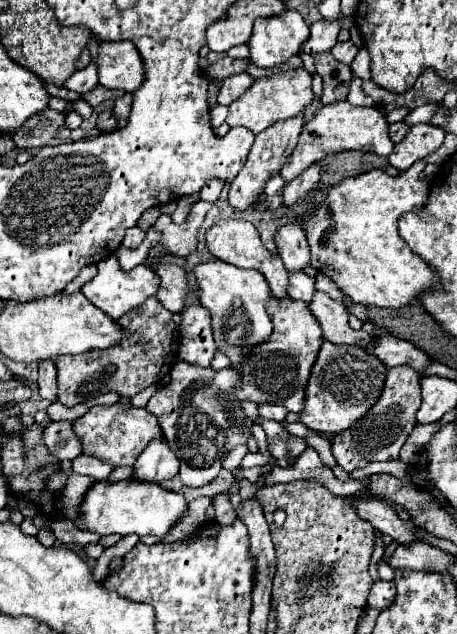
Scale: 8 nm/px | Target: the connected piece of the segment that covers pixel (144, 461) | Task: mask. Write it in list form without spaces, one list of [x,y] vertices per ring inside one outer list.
[[[151,440],[137,458],[137,462],[133,464],[133,474],[129,480],[159,484],[163,480],[177,476],[177,472],[179,472],[179,460],[169,450],[167,442]]]

